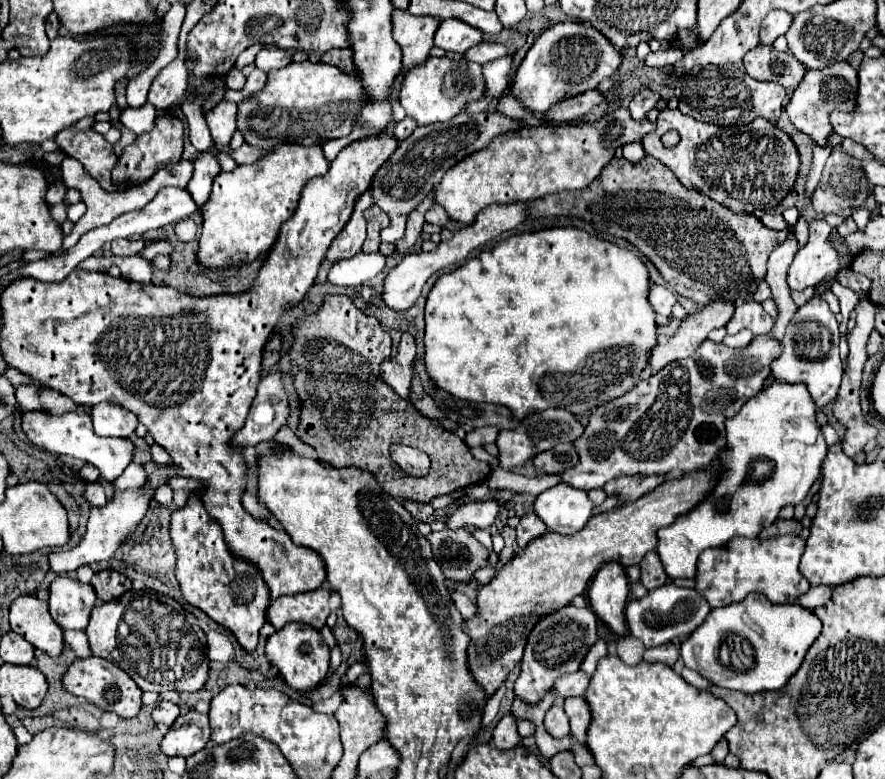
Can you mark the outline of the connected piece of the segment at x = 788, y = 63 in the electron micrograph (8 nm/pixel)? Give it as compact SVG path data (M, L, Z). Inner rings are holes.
M758 45L748 55L744 55L744 69L756 81L778 81L786 89L794 89L806 69L792 53L778 53L774 47Z

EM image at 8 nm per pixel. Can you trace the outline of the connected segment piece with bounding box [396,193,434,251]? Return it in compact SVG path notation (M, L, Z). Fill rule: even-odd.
M430 193L410 215L408 215L408 221L406 221L406 233L404 237L396 243L396 249L398 251L406 251L410 245L414 245L418 233L422 231L422 225L424 225L424 213L434 205L434 193Z

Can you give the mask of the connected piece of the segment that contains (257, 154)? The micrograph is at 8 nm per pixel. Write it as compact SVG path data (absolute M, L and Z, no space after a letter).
M242 145L238 151L230 151L230 149L224 149L230 157L234 157L236 163L254 163L258 161L262 155L266 155L268 151L260 151L260 149L252 149L250 145Z

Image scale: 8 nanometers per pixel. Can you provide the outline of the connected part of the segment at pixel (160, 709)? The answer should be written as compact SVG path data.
M160 701L152 711L154 723L162 723L166 727L170 727L176 721L178 715L180 715L180 707L176 703L172 703L172 701Z

